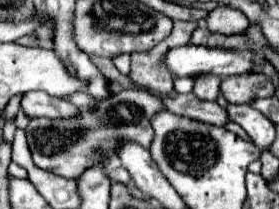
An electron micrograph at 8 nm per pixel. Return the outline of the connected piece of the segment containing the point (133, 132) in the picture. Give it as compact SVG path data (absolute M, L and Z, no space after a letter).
M123 90L119 94L113 94L101 106L97 106L97 112L89 108L89 110L81 110L73 118L55 118L55 120L31 118L29 126L25 128L25 134L27 134L33 162L41 170L77 180L95 162L103 162L103 158L105 162L109 162L117 152L119 142L123 140L131 140L149 148L153 140L149 120L151 120L151 114L159 110L163 110L163 104L161 100L155 100L153 94L147 94L141 90Z

